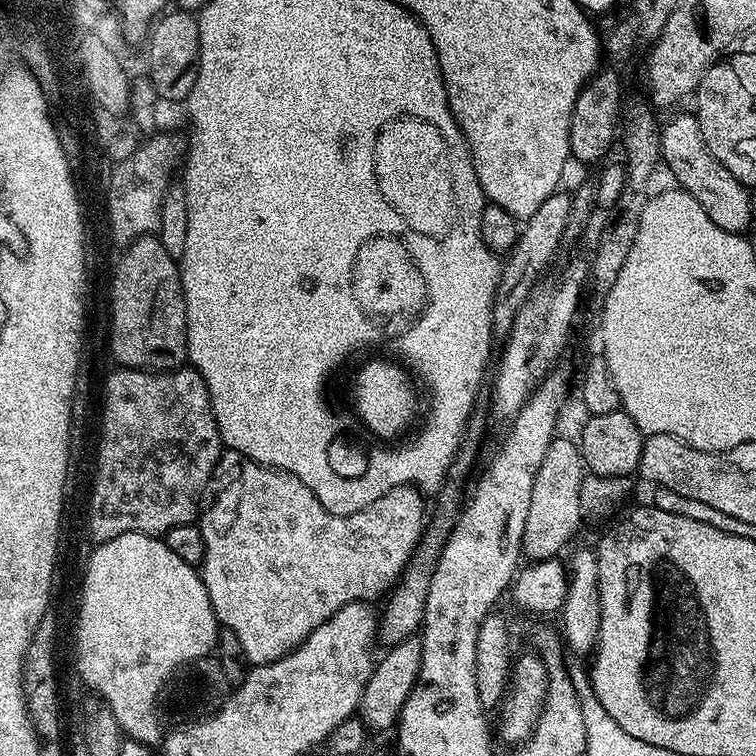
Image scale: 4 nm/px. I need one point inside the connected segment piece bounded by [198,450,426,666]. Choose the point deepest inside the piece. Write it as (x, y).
(276, 564)

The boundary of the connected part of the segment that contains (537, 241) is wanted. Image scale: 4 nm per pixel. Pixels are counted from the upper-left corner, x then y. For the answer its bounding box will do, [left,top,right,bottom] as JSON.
[492,190,571,337]

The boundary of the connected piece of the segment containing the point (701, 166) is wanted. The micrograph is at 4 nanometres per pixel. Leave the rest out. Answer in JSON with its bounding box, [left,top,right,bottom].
[660,115,753,234]

